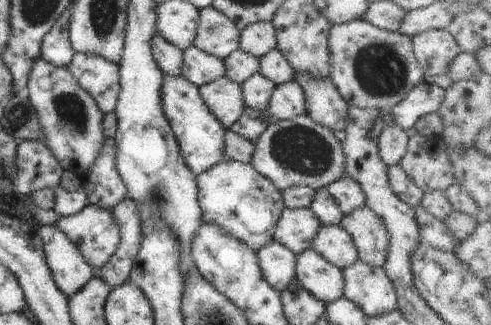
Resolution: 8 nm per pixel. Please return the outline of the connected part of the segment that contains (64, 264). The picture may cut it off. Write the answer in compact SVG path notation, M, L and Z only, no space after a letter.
M55 224L38 226L38 236L51 277L65 297L71 297L93 277L94 268L83 259L80 249L72 239Z

